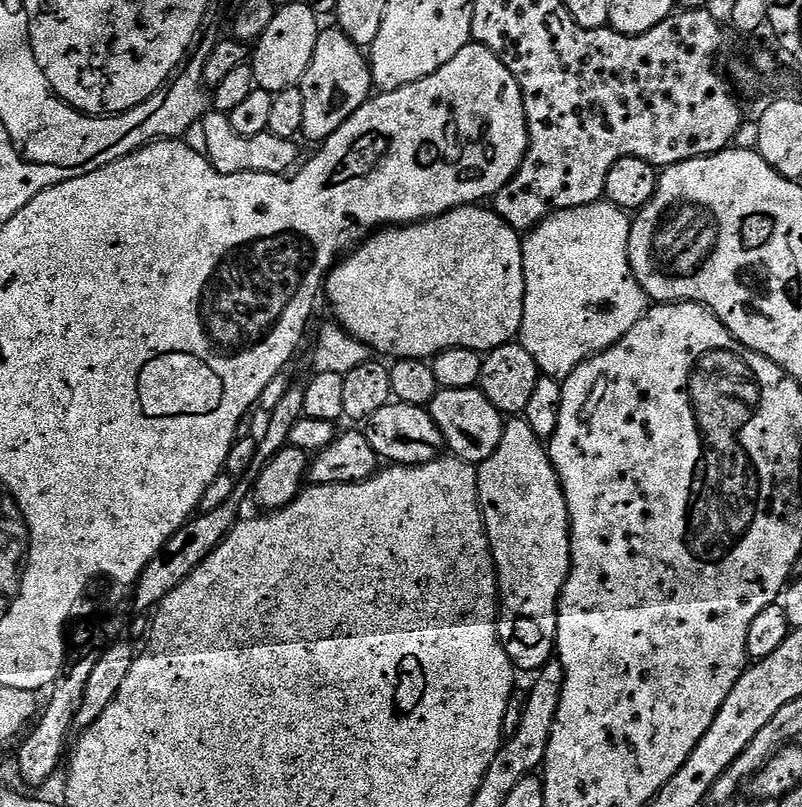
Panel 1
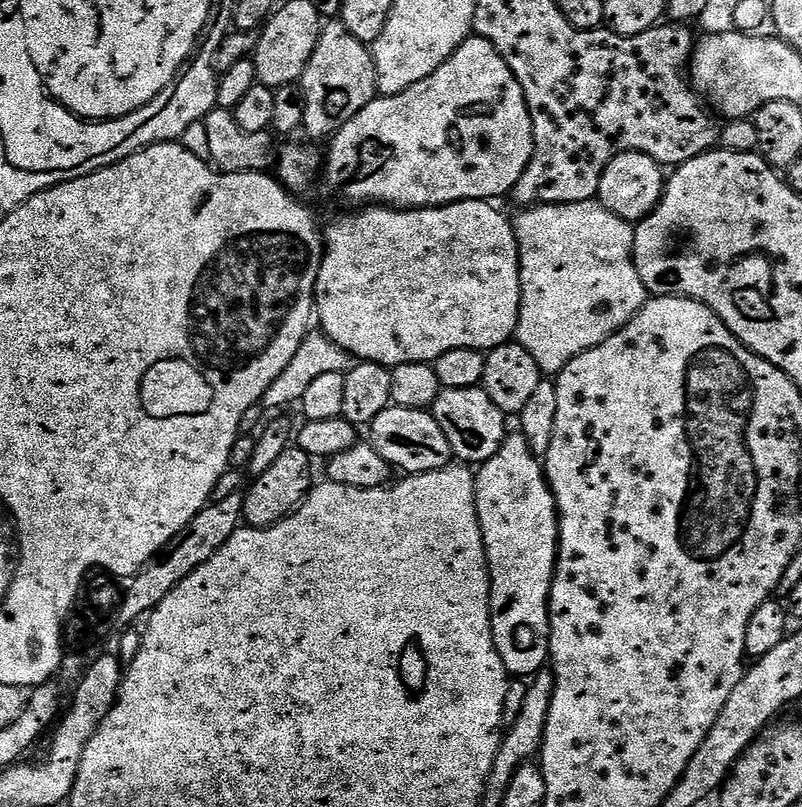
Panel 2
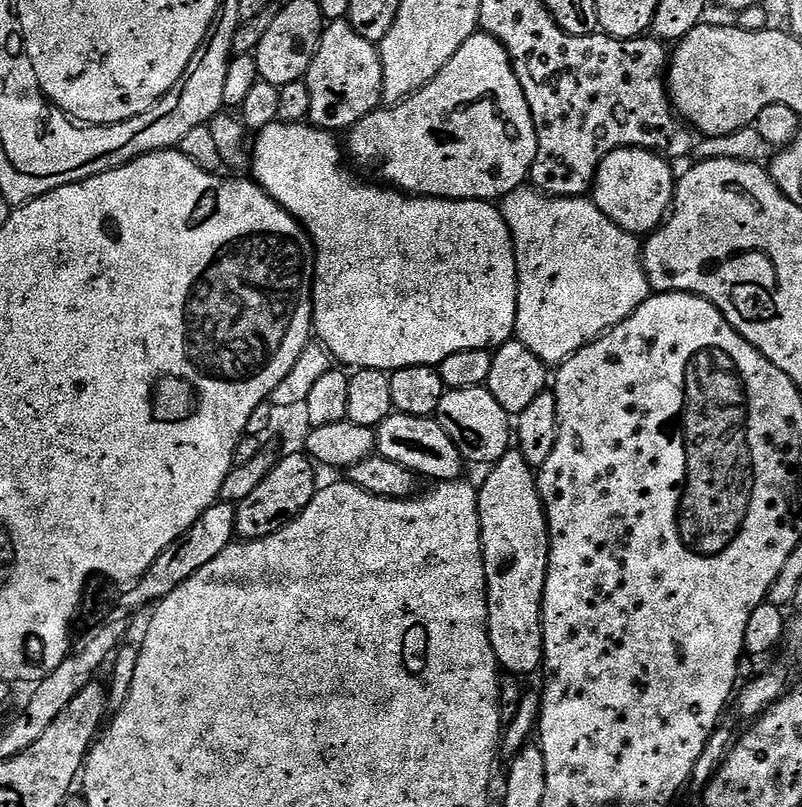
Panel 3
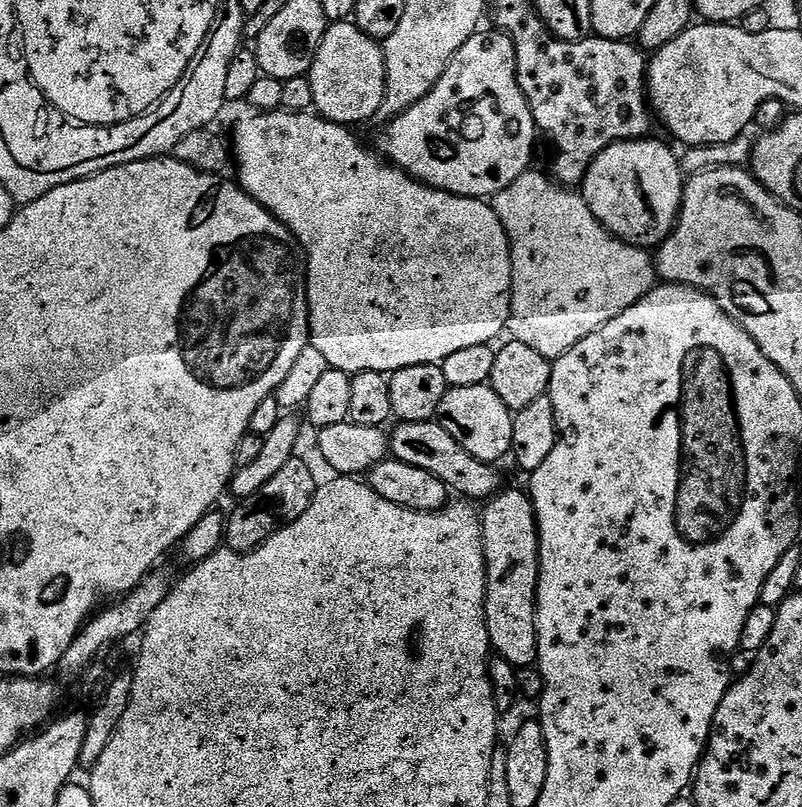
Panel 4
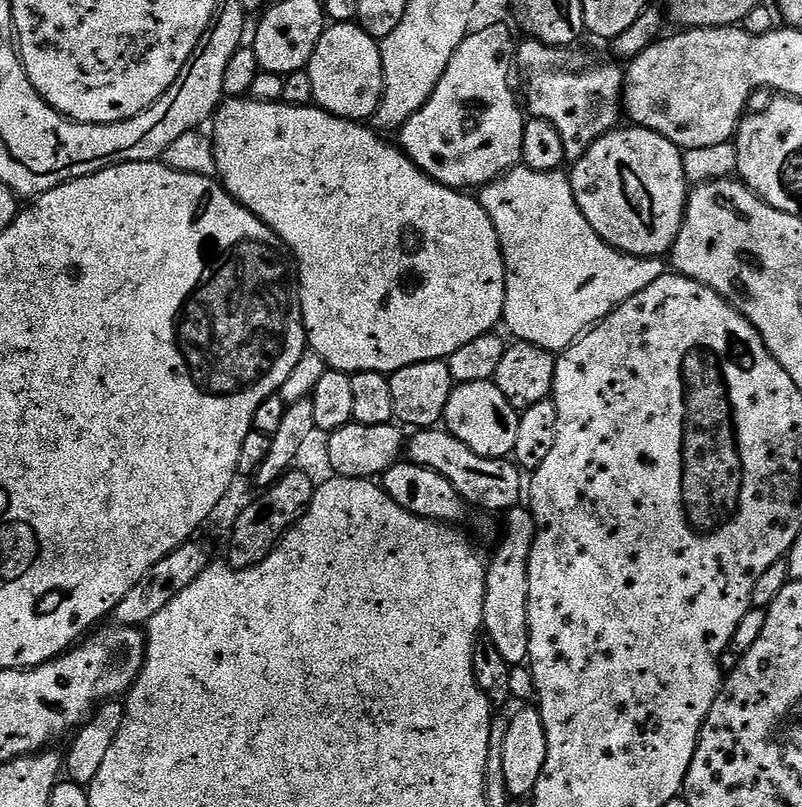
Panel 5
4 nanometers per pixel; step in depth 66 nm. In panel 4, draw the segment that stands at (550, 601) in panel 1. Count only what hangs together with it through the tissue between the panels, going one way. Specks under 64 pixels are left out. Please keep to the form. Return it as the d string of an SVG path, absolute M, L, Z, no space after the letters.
M505 487L496 493L491 500L483 505L480 525L482 526L482 538L484 539L484 557L486 558L486 626L492 643L491 651L500 656L506 662L510 662L513 668L523 670L532 668L536 663L536 591L538 590L538 574L540 573L540 539L536 529L536 511L532 509L532 497L527 491L519 492L516 488Z

